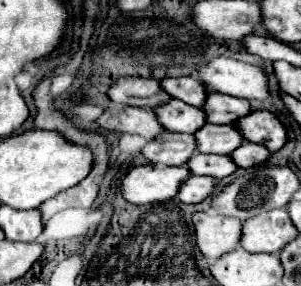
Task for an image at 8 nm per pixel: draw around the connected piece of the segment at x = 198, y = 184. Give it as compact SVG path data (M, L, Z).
M191 176L181 188L177 198L185 204L199 204L205 198L209 198L215 190L215 186L219 184L219 180L209 178L209 176Z

